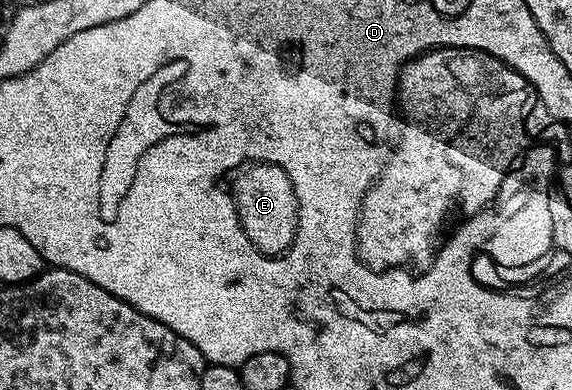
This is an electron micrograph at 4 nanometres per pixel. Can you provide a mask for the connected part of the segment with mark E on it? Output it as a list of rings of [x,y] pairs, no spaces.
[[[259,162],[245,169],[248,170],[237,174],[239,177],[234,183],[234,189],[232,188],[232,198],[237,207],[241,227],[255,249],[260,250],[266,256],[281,256],[290,248],[294,241],[295,232],[298,230],[298,200],[294,184],[291,177],[279,165]]]

